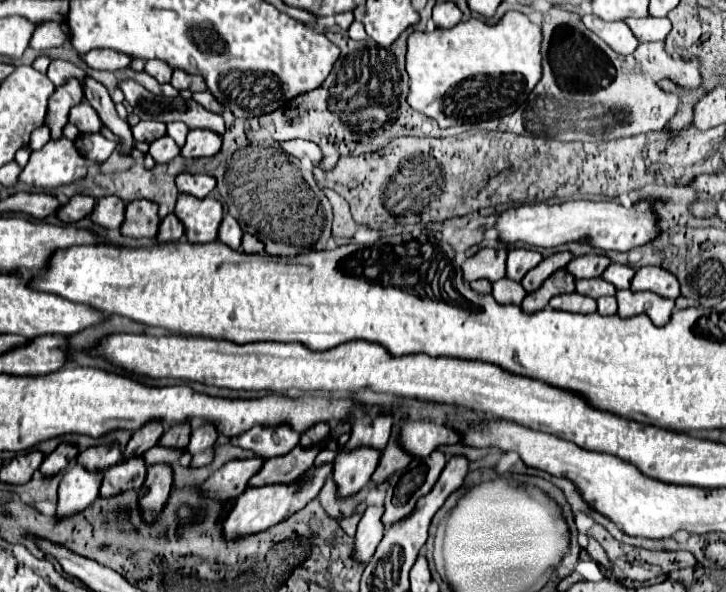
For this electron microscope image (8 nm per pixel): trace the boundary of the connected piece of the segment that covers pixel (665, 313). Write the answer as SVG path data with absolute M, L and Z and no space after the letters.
M621 289L617 291L617 303L619 303L619 315L621 317L633 317L639 313L645 313L651 317L655 325L665 325L673 313L675 301L665 299L657 293L651 291L639 291L633 293L631 289Z

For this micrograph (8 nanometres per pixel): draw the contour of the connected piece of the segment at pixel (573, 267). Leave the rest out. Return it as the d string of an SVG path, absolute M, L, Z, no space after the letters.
M593 253L593 255L583 255L583 257L573 259L567 265L567 271L575 279L591 279L591 277L601 277L603 271L609 267L609 263L611 263L609 257Z

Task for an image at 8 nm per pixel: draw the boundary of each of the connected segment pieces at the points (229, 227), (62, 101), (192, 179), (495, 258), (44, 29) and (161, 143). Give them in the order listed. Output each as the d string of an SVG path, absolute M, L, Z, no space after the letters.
M225 215L219 227L219 233L217 233L217 241L225 243L227 247L235 251L235 249L241 249L241 237L243 237L243 231L239 223L231 215Z
M69 79L63 87L57 87L53 97L49 99L45 125L51 129L51 139L59 139L63 135L63 127L69 121L69 109L83 101L81 83L77 79Z
M181 173L175 179L179 193L187 193L193 197L207 197L215 189L215 179L209 175L191 175L191 173Z
M481 249L473 257L469 257L463 263L463 275L471 283L475 279L489 279L497 281L505 277L505 259L507 259L507 249Z
M41 23L37 25L33 37L31 37L31 47L45 51L53 47L61 47L69 39L69 29L63 29L59 23Z
M165 135L151 143L149 155L155 159L155 163L169 163L173 157L179 155L179 151L181 151L179 145L169 135Z

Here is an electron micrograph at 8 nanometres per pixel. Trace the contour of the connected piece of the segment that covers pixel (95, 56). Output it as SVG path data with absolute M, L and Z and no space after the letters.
M97 49L97 51L89 51L85 55L79 55L87 67L91 69L105 69L105 71L121 71L125 69L131 59L125 57L125 55L119 55L117 51L109 51L109 49Z

